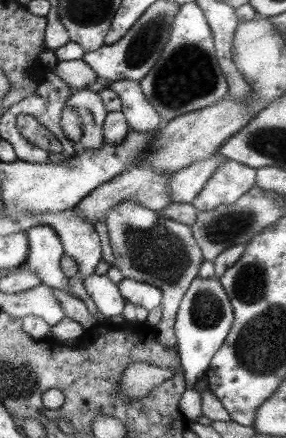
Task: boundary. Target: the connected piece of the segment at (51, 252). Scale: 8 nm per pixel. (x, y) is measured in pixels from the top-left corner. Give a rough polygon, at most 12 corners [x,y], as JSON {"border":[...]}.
{"border":[[45,224],[27,229],[27,256],[19,269],[39,283],[71,293],[59,267],[63,249]]}

